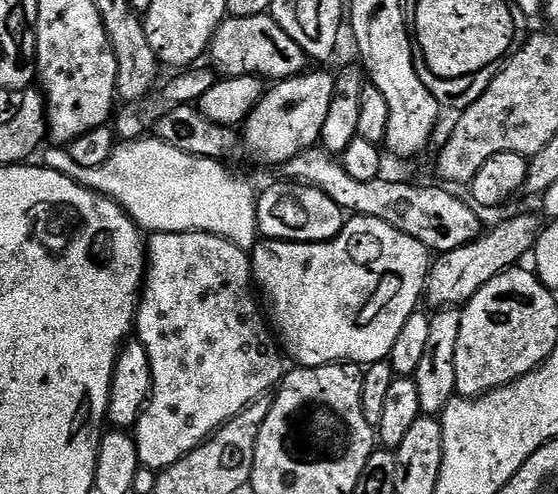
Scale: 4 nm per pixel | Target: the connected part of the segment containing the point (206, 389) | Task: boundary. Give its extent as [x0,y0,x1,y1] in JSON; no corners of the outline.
[135,233,283,471]

